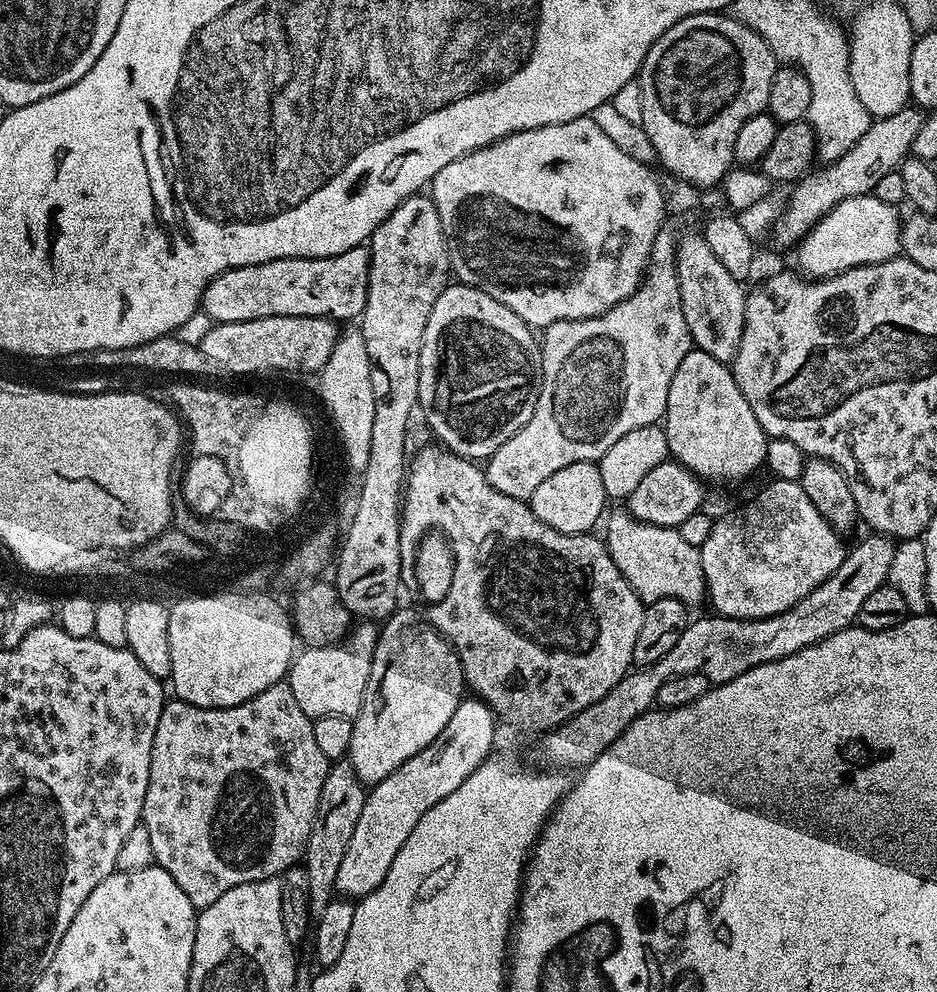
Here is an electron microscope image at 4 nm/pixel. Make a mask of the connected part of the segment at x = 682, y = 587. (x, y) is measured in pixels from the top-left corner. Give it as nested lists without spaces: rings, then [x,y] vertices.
[[[626,510],[611,512],[606,516],[608,553],[645,605],[662,598],[674,598],[689,606],[705,603],[708,587],[704,581],[700,549],[684,541],[679,528],[663,528],[635,520]]]

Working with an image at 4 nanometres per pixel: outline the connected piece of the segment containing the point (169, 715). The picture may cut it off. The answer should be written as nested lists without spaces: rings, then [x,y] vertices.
[[[286,682],[270,686],[262,690],[262,694],[229,708],[199,708],[175,698],[165,703],[162,718],[158,718],[158,730],[154,730],[154,750],[150,750],[150,786],[146,786],[142,826],[146,834],[150,834],[153,861],[159,868],[166,870],[166,874],[170,874],[174,882],[178,882],[178,887],[185,892],[186,898],[190,898],[197,910],[218,902],[218,898],[222,898],[226,890],[234,890],[234,886],[279,877],[303,857],[318,810],[322,782],[326,782],[330,767],[326,754],[322,754],[322,750],[318,750],[314,742],[312,721],[313,717],[307,716],[302,706],[298,706],[294,690],[290,690]]]

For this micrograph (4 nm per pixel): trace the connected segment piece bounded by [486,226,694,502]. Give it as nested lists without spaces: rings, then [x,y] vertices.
[[[671,227],[660,229],[654,238],[652,258],[648,262],[648,270],[644,281],[622,302],[618,302],[606,314],[595,316],[589,320],[563,320],[554,322],[543,329],[540,340],[542,354],[542,386],[538,406],[534,406],[534,414],[518,434],[514,434],[493,456],[486,461],[486,471],[490,486],[494,490],[502,490],[510,498],[531,501],[534,490],[550,474],[562,470],[562,466],[570,466],[574,462],[587,460],[598,462],[618,438],[630,434],[630,430],[638,430],[638,426],[660,424],[668,411],[668,395],[670,382],[674,374],[678,374],[678,366],[682,366],[682,358],[693,351],[694,345],[690,330],[687,329],[683,317],[682,297],[679,293],[679,278],[676,273],[678,236],[671,232]]]

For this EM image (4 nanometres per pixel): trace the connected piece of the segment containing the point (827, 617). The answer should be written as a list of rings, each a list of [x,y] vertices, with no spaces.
[[[868,534],[865,540],[851,545],[845,555],[842,566],[826,578],[806,598],[802,598],[790,610],[777,616],[767,616],[761,620],[739,620],[719,614],[704,616],[701,620],[693,619],[682,638],[656,664],[649,668],[630,670],[598,702],[586,706],[580,713],[574,714],[565,724],[553,728],[541,735],[540,756],[547,767],[552,770],[583,769],[591,764],[598,754],[605,752],[643,712],[649,711],[656,704],[658,690],[676,676],[705,676],[713,685],[725,684],[746,670],[754,670],[760,664],[774,662],[822,642],[843,628],[851,628],[860,619],[862,602],[874,594],[883,584],[888,583],[890,562],[894,559],[896,544],[889,537]]]

